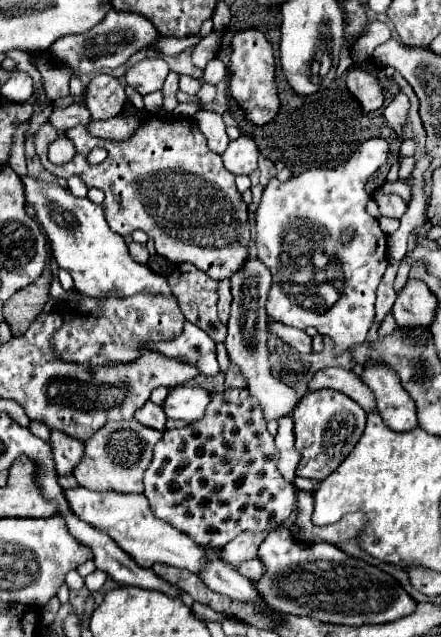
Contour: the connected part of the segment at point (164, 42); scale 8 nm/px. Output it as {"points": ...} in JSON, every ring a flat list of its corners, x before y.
{"points":[[195,35,195,37,185,37,185,39,167,39,167,37,157,37,155,41,153,41,153,49,155,51,159,51,159,53,163,53,163,55,177,55,177,53,181,53,183,49,187,49,187,47,191,47,191,45,195,45,195,43,199,43,199,35]]}

